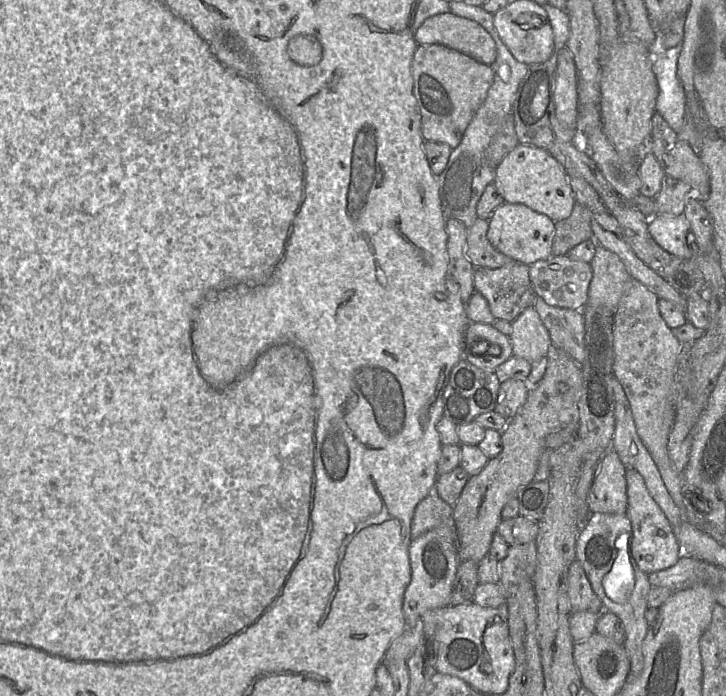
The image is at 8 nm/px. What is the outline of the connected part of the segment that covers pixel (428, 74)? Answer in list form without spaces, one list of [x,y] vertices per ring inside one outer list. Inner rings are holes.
[[[418,44],[412,60],[412,75],[424,140],[456,148],[493,83],[491,66],[442,44]]]

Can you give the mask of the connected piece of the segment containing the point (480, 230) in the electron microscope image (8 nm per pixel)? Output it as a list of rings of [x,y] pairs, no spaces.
[[[477,218],[467,230],[466,256],[476,268],[500,268],[516,262],[496,250],[487,238],[489,221]]]

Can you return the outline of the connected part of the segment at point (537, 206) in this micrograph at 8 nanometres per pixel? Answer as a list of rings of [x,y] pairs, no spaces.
[[[519,143],[503,158],[495,171],[493,184],[505,202],[525,204],[554,222],[567,218],[576,204],[565,168],[543,148]]]

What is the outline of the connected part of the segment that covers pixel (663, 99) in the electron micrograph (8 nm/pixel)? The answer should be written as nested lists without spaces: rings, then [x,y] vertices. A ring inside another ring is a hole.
[[[657,41],[650,48],[654,57],[654,73],[658,95],[655,111],[679,134],[684,124],[685,92],[677,75],[677,65],[682,43],[667,50],[658,50]]]

